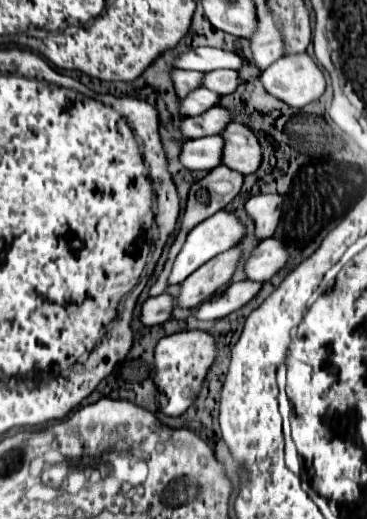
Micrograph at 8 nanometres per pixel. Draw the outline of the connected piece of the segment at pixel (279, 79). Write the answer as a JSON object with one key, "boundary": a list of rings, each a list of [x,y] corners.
{"boundary":[[[298,53],[284,55],[262,71],[262,85],[290,107],[304,107],[324,93],[326,79],[308,53]]]}

